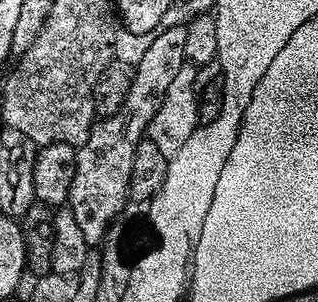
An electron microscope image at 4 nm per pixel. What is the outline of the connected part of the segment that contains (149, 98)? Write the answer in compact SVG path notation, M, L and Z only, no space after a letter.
M175 27L162 31L160 30L150 40L150 42L152 41L151 48L140 57L135 71L133 67L131 88L128 90L131 93L131 107L135 107L135 111L131 111L131 115L135 115L135 119L131 119L131 123L127 123L127 127L123 127L123 135L119 135L119 143L115 143L115 151L107 151L107 159L87 159L87 171L83 171L83 155L79 154L77 150L75 152L75 172L73 173L73 183L69 185L66 206L73 213L73 217L77 217L77 226L81 229L81 233L85 233L85 241L89 245L102 244L107 237L107 232L112 230L114 223L111 222L115 218L117 220L120 218L127 200L135 145L144 138L147 124L150 121L147 115L152 118L154 116L151 107L158 108L159 102L165 97L168 81L177 75L177 69L171 62L174 61L175 55L177 59L181 51L180 28L179 31Z

